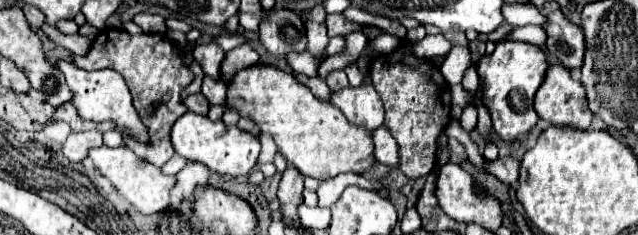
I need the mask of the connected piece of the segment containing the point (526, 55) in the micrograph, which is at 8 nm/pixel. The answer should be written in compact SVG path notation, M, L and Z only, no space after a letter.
M500 41L492 55L478 61L480 81L484 85L484 105L490 109L492 125L504 141L522 139L538 121L534 111L534 95L544 81L548 63L540 47L520 41Z

